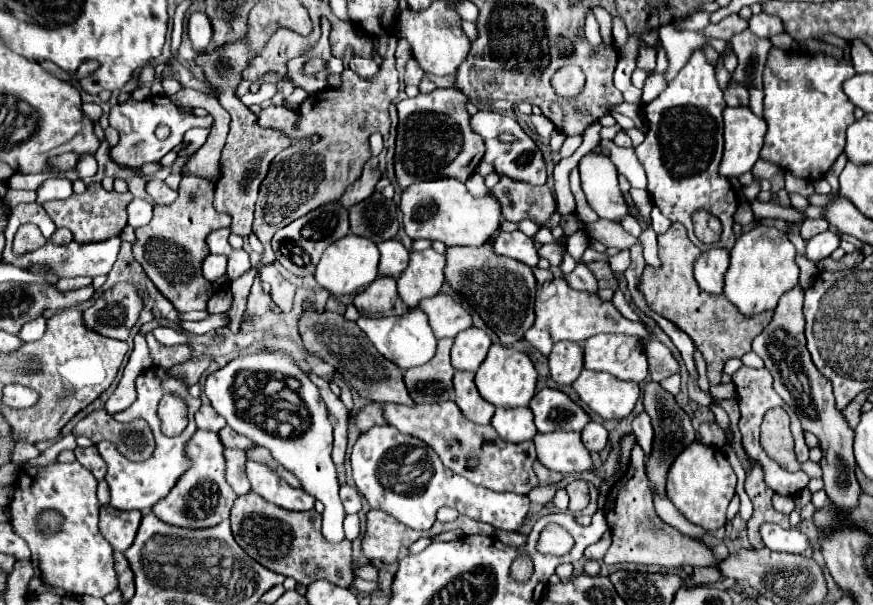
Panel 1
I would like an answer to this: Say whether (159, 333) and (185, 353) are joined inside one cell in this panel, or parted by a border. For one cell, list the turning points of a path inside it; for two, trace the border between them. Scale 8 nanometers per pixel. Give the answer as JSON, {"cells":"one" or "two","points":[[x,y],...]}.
{"cells":"two","points":[[154,337],[157,339],[157,342],[159,342],[159,344],[162,344],[163,346],[188,344]]}

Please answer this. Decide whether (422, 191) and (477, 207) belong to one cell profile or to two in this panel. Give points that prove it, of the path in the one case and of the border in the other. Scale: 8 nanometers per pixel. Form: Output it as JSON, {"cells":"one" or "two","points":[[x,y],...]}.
{"cells":"one","points":[[445,200]]}

